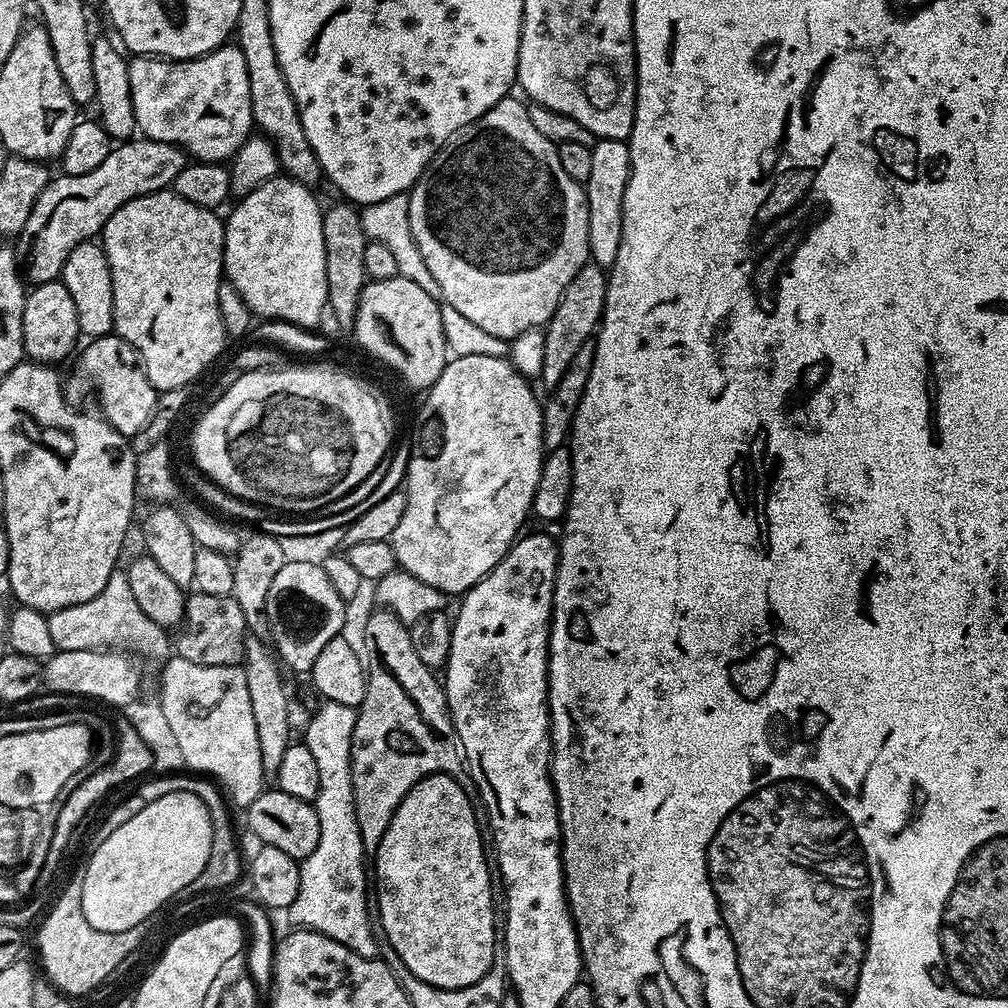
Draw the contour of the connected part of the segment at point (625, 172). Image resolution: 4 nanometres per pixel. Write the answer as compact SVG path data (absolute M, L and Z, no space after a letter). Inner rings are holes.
M597 139L591 150L594 159L590 162L590 178L584 188L584 197L588 200L588 255L591 263L608 270L614 258L618 258L618 242L622 242L622 198L626 198L626 182L630 178L632 163L627 143L622 140Z

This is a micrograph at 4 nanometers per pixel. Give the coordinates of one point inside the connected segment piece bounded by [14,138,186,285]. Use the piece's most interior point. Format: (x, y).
(72, 210)

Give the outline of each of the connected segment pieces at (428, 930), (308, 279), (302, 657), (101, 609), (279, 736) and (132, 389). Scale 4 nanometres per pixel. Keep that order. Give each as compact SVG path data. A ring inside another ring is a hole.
M435 772L433 776L427 776L402 798L394 818L390 818L390 826L386 834L382 834L382 842L374 854L376 860L376 876L374 872L374 891L378 894L378 910L380 921L386 930L386 938L394 950L398 950L398 958L406 962L406 970L414 974L422 982L426 982L435 988L465 988L474 986L478 978L482 978L490 970L494 962L494 946L498 942L498 917L496 908L492 905L492 887L490 886L490 874L486 866L486 854L482 846L482 838L476 821L476 811L469 798L467 790L453 776L447 776L441 772Z
M278 174L270 182L266 182L262 186L258 186L258 190L254 190L250 194L239 197L236 209L224 220L224 276L227 283L234 286L234 290L238 290L238 294L242 296L242 302L246 302L246 306L252 311L253 317L263 318L265 321L277 319L282 312L286 314L287 319L303 328L315 329L316 323L320 320L320 311L323 313L328 306L328 287L326 286L326 242L322 242L322 222L324 221L324 213L322 204L316 201L316 196L311 187L307 184L300 183L299 180L293 180L290 176Z
M288 562L282 566L266 595L266 614L275 655L282 661L285 669L288 667L296 672L311 673L322 648L340 635L345 601L345 597L340 596L334 586L330 586L330 578L326 578L321 565Z
M117 570L110 574L110 582L102 586L102 591L90 602L78 602L48 616L50 635L57 649L62 652L74 650L127 650L145 661L163 662L170 656L170 636L165 629L159 628L138 606L134 590L130 590L128 573Z
M254 635L247 637L242 667L250 693L250 711L254 713L254 727L258 729L258 750L262 753L262 770L265 774L274 774L289 744L293 743L294 736L292 736L292 716L288 713L288 692L284 689L283 678L280 677L282 670L273 649L264 643L261 637Z
M109 334L87 341L79 353L80 372L88 379L90 387L96 391L99 411L110 426L114 426L123 436L131 438L146 426L150 414L156 408L156 387L146 378L144 367L136 351L121 336Z

